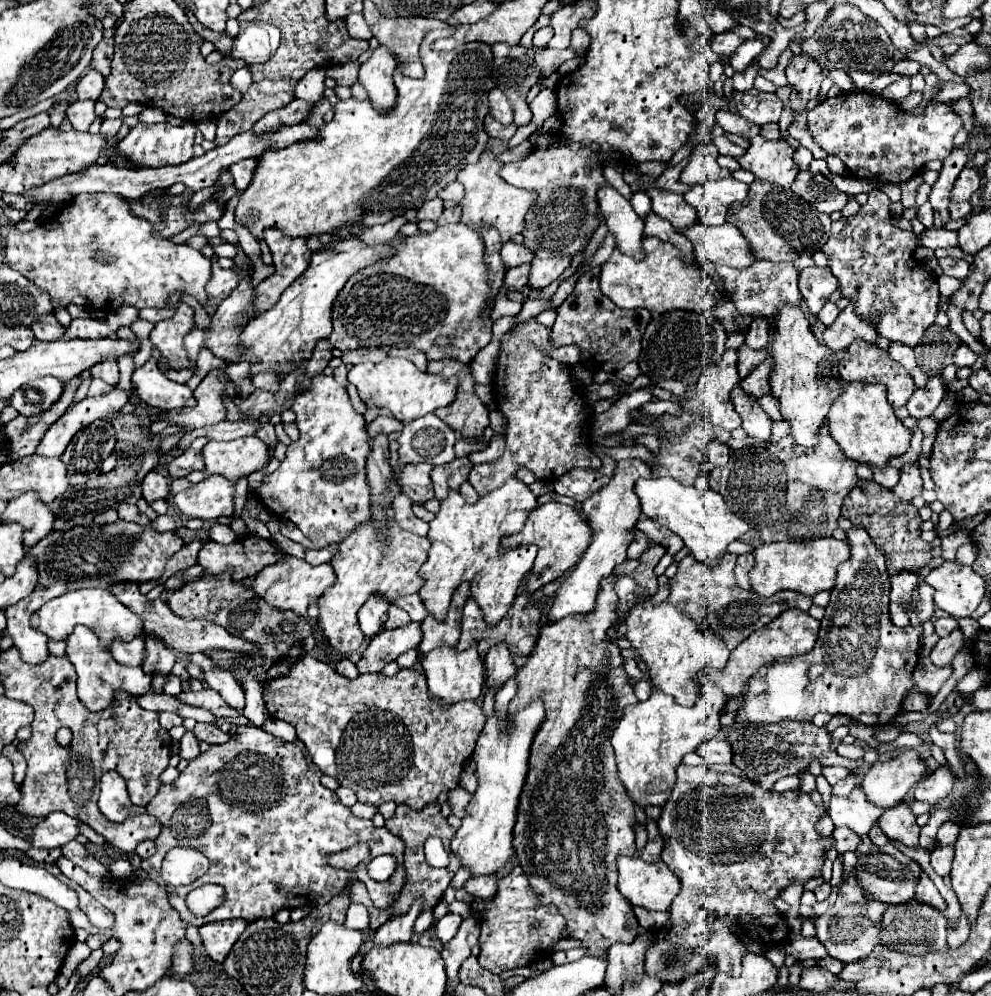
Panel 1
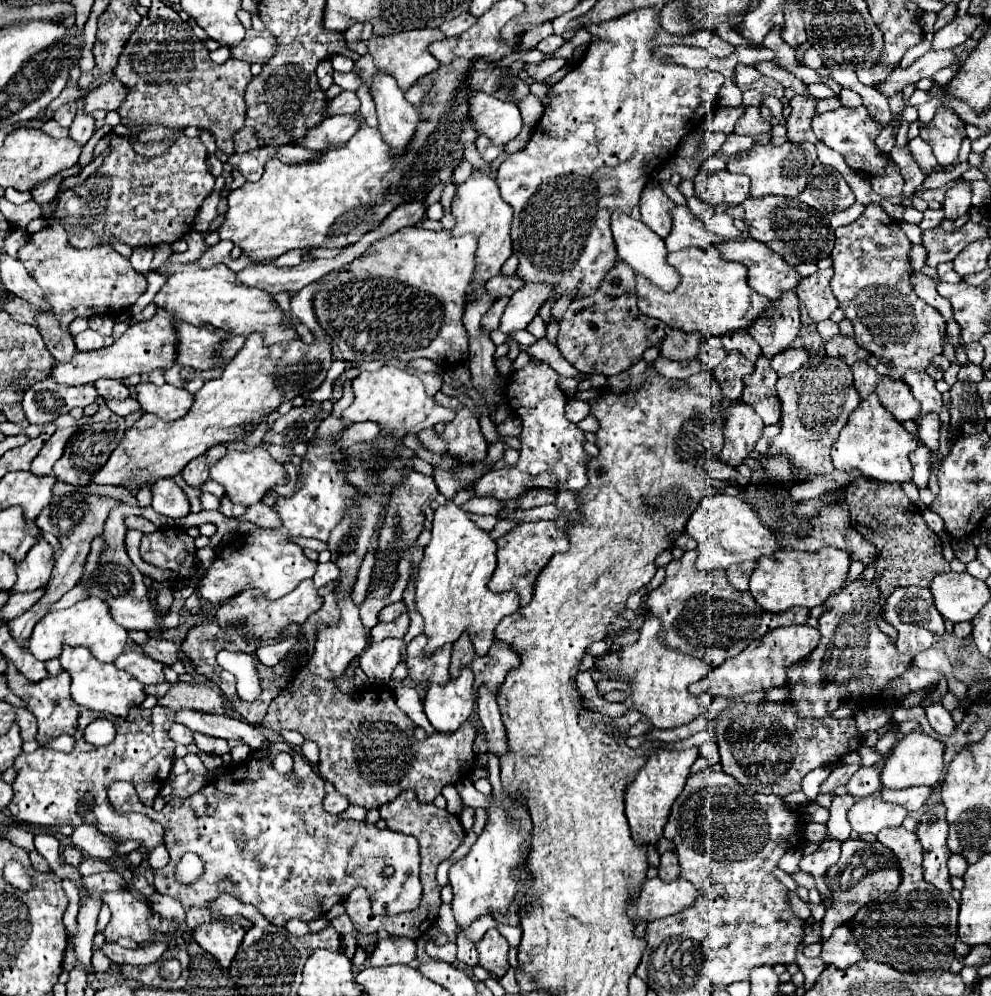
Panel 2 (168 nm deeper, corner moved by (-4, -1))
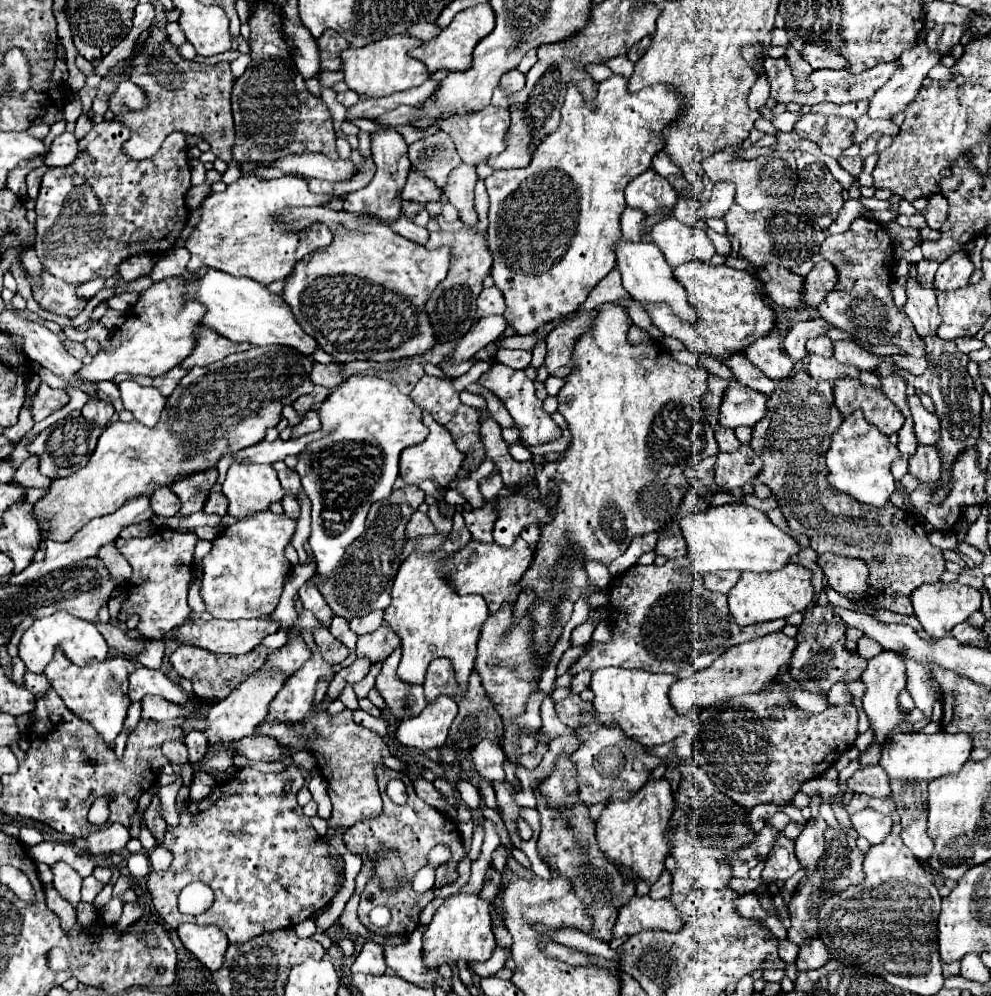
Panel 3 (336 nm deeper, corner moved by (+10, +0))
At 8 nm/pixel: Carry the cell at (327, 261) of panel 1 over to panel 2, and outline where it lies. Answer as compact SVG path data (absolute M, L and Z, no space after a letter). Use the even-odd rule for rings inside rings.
M314 282L302 288L290 302L292 314L298 316L300 322L312 330L314 334L312 346L304 344L300 338L264 346L260 334L250 334L242 350L224 368L222 376L208 380L194 394L194 404L186 416L174 422L164 422L154 414L142 414L142 418L134 422L134 426L124 434L120 446L116 446L108 462L102 466L98 474L94 474L94 480L90 482L100 486L104 484L124 486L134 492L142 490L146 484L154 484L158 478L174 478L184 470L184 466L190 460L202 456L212 446L238 442L246 438L264 420L264 416L278 410L282 402L320 388L330 370L332 352L330 352L330 338L316 322L312 306L312 296L318 290L320 284Z

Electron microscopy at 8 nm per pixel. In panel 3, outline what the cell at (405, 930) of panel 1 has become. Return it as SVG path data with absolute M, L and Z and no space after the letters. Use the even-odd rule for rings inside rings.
M366 941L360 955L352 963L352 973L372 973L382 975L386 971L386 957L384 947L380 947L374 941Z

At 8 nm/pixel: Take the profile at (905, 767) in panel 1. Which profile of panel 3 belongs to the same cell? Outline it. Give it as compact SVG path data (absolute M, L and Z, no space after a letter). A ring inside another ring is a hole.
M938 731L934 735L924 733L894 733L890 735L882 745L882 757L880 765L888 773L890 779L902 779L902 781L932 781L936 777L956 773L964 761L968 761L972 749L972 741L964 733L944 733Z

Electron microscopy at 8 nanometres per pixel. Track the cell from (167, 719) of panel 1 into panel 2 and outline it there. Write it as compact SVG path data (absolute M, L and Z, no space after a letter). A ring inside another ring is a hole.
M174 724L174 726L172 726L170 738L172 738L176 744L184 744L184 746L188 746L188 744L194 742L192 732L190 732L186 726L182 726L182 724Z

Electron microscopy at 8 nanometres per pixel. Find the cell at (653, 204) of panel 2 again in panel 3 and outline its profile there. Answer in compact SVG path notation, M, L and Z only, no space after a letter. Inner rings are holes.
M652 169L636 177L626 187L628 207L640 209L648 217L654 213L670 217L676 199L678 199L678 193L672 189L672 185Z

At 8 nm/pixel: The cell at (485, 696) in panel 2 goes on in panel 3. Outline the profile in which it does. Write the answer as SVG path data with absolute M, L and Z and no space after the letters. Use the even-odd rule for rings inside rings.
M480 739L472 747L472 761L480 777L488 781L504 781L504 751L492 739Z

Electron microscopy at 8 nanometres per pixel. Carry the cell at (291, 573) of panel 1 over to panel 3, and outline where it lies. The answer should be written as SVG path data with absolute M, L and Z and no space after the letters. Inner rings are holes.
M270 615L264 617L254 617L254 619L236 619L236 621L226 621L226 619L190 619L186 625L182 625L176 633L176 637L182 643L192 643L200 645L212 653L226 653L226 655L244 655L252 651L266 635L276 633L280 629L280 623L274 621Z

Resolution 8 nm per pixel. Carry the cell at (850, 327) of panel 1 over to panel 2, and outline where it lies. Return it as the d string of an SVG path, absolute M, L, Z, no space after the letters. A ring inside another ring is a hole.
M838 334L838 336L834 336L832 340L828 340L824 348L826 348L826 356L842 358L848 366L852 366L854 362L860 362L860 360L866 362L866 364L872 366L872 368L876 368L876 364L878 364L878 358L874 358L870 352L862 350L852 336L848 338L848 336Z

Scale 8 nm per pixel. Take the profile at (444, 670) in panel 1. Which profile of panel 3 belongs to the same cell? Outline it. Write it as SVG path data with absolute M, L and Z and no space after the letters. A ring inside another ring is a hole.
M440 695L436 701L428 703L420 715L402 719L396 729L396 739L402 745L418 751L442 747L456 713L458 705L454 699L450 695Z

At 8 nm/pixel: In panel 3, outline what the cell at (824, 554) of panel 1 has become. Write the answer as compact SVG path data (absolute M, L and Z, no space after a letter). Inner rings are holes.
M788 563L786 567L772 573L742 573L740 581L728 593L730 613L734 615L738 625L752 625L804 611L814 599L814 587L810 579L812 571L794 563Z

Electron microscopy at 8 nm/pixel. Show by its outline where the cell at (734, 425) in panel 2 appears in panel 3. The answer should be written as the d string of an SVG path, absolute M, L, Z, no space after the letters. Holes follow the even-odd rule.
M740 443L734 453L718 453L716 457L716 485L722 485L726 491L734 487L742 487L750 483L754 475L758 475L762 467L762 459L754 453L750 443Z

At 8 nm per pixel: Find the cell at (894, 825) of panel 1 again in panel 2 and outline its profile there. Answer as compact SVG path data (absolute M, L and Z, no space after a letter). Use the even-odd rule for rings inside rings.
M902 826L886 828L878 834L878 842L898 858L902 882L894 894L884 894L878 902L862 906L852 916L852 934L858 938L858 946L862 946L866 958L886 962L902 972L938 978L950 970L950 964L956 958L954 942L958 902L950 894L942 894L922 880L922 846L914 832L908 832Z

